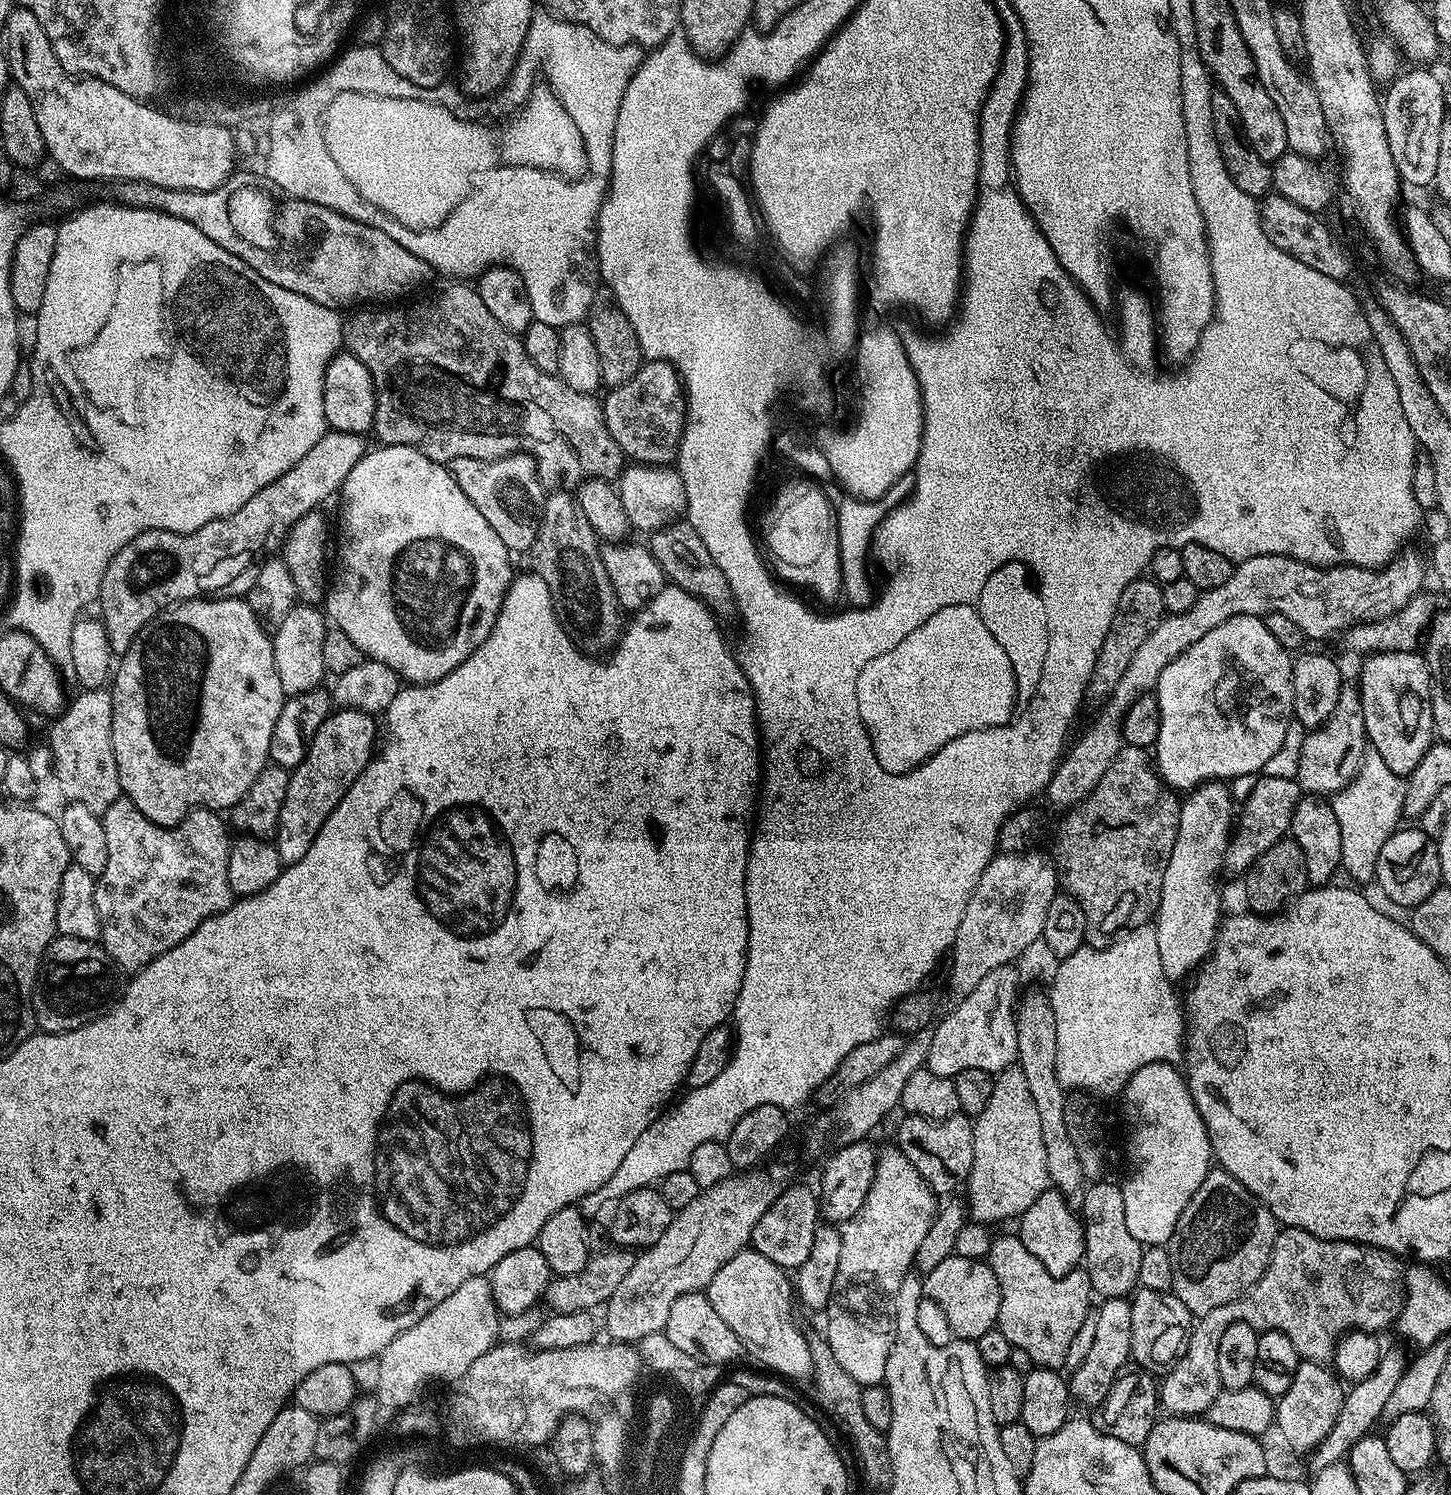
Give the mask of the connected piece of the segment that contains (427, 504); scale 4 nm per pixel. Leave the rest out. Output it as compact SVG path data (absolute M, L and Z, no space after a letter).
M385 444L376 446L373 452L372 449L365 451L358 466L354 466L354 470L350 470L343 488L338 493L339 500L340 524L344 527L344 537L340 540L340 557L337 560L335 557L334 560L336 577L333 580L331 577L330 587L326 592L327 619L335 627L340 628L342 634L350 637L354 646L358 646L358 650L362 650L367 659L377 660L390 666L390 670L397 672L401 681L407 682L409 685L429 684L438 678L446 678L446 674L450 674L458 666L462 666L462 662L466 662L466 658L470 658L470 654L474 654L474 650L478 650L478 646L482 646L482 642L486 642L486 638L490 638L490 630L494 630L494 622L502 610L502 602L514 579L513 557L502 542L502 538L498 538L498 534L494 534L494 526L490 526L490 522L486 522L486 518L482 518L478 506L474 506L474 502L470 502L470 498L466 498L466 494L462 494L458 482L454 482L452 473L445 465L440 464L437 460L426 458L426 454L422 454L418 449L410 446Z

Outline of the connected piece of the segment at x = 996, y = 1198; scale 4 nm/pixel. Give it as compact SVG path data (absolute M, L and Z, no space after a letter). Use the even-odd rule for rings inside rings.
M1019 1066L1005 1068L992 1081L992 1089L990 1090L990 1102L986 1102L986 1107L982 1109L982 1114L974 1117L972 1125L972 1133L974 1134L974 1154L972 1155L972 1165L968 1171L968 1179L966 1181L966 1189L968 1188L968 1200L966 1199L966 1212L975 1223L996 1226L999 1220L1012 1220L1024 1215L1026 1210L1030 1210L1030 1206L1034 1206L1034 1201L1049 1191L1050 1181L1048 1171L1046 1170L1046 1146L1042 1142L1042 1125L1038 1119L1038 1110L1034 1107L1034 1097L1030 1095L1030 1089L1026 1082L1026 1074L1022 1074Z

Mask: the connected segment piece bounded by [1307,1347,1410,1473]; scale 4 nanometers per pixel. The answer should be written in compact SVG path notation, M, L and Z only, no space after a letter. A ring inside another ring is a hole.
M1388 1347L1381 1353L1378 1366L1366 1379L1357 1381L1345 1393L1343 1404L1340 1407L1338 1418L1334 1426L1331 1427L1330 1434L1326 1434L1326 1438L1322 1442L1318 1442L1318 1446L1313 1448L1307 1457L1308 1464L1312 1467L1313 1473L1326 1470L1326 1466L1334 1466L1341 1463L1362 1437L1369 1435L1369 1432L1376 1420L1383 1417L1387 1399L1390 1398L1392 1391L1398 1386L1399 1379L1408 1368L1409 1359L1398 1348Z

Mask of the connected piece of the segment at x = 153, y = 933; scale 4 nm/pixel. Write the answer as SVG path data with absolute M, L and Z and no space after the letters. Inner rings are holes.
M121 795L102 813L106 830L106 870L96 877L94 906L98 906L100 919L99 943L108 952L117 968L135 974L154 962L166 950L174 950L178 942L190 938L206 918L216 916L234 902L234 893L228 877L229 825L219 811L198 808L189 812L181 824L163 828Z

